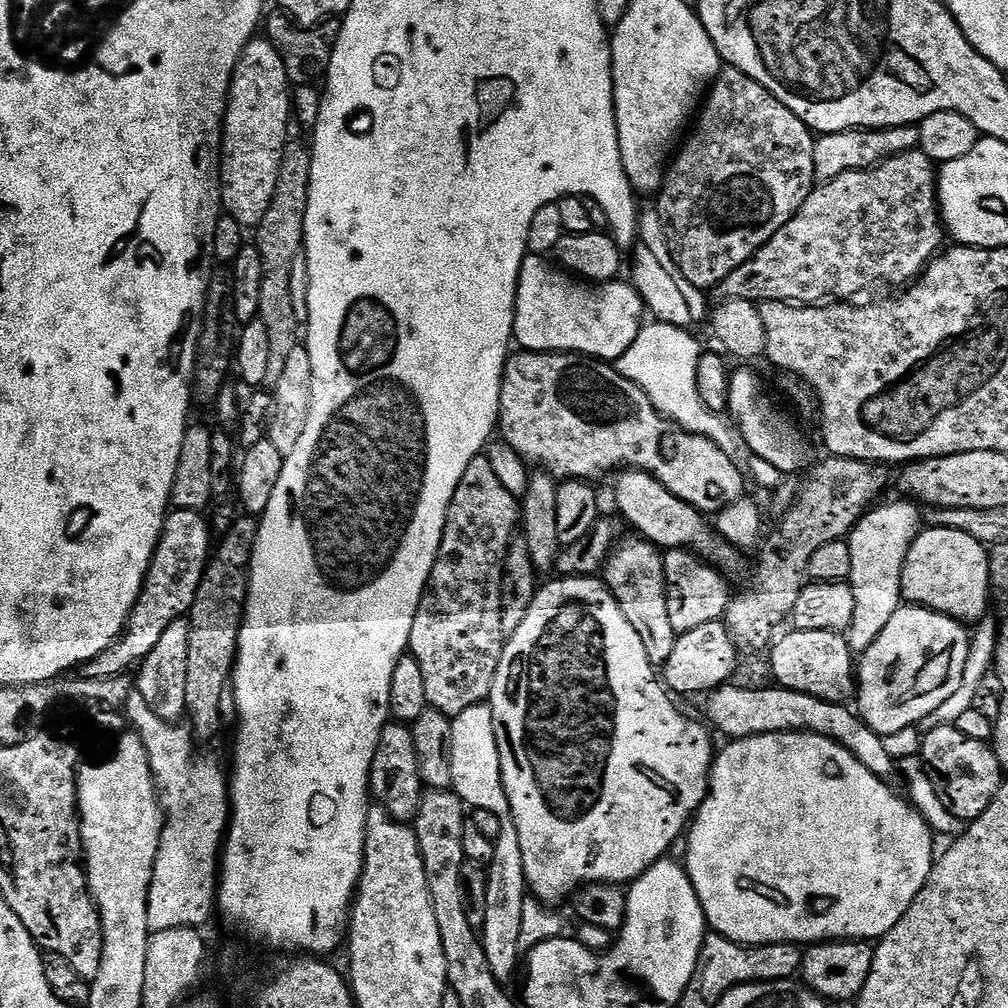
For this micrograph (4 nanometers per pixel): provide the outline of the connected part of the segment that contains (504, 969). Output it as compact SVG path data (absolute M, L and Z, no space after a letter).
M487 703L475 704L462 714L458 714L452 721L452 788L457 796L464 801L469 809L478 812L489 812L500 819L500 833L495 840L494 862L490 862L486 869L488 885L486 886L486 922L482 929L482 939L486 950L486 962L490 962L490 970L494 978L501 982L508 982L512 975L517 975L516 959L522 956L519 948L522 927L523 900L530 896L526 870L522 866L522 842L518 838L516 823L509 818L508 795L504 789L504 779L500 773L500 755L498 742L494 738L494 718L491 707Z

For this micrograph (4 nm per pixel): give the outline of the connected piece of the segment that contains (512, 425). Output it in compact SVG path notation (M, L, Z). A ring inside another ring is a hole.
M523 350L517 351L516 353L509 355L508 363L504 365L504 381L500 383L500 419L498 421L498 432L499 435L505 440L506 443L509 444L510 447L514 449L514 451L524 459L529 465L532 464L541 464L543 471L545 473L551 474L553 477L556 478L567 478L569 480L586 480L589 482L596 482L596 479L599 476L604 476L609 472L609 474L615 473L617 470L639 470L641 472L648 472L652 475L658 482L662 482L662 486L666 486L666 490L670 490L670 494L674 494L678 498L682 498L682 502L686 502L690 506L694 506L698 511L703 512L705 514L715 514L717 512L721 512L723 508L726 506L730 506L734 502L738 502L744 495L744 478L746 480L745 473L742 471L740 473L740 468L738 465L732 461L733 457L729 455L729 453L723 452L719 446L712 440L707 440L705 436L698 436L694 432L688 432L685 428L681 428L679 424L673 424L671 420L668 419L666 416L662 416L658 409L650 402L650 398L646 393L640 389L638 385L634 382L630 382L630 378L626 378L622 375L619 370L611 363L602 361L602 360L593 360L591 356L581 356L574 352L525 352Z

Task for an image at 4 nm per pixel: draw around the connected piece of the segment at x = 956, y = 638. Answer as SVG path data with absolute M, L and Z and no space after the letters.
M901 606L894 614L894 618L886 622L886 628L878 634L878 638L874 638L872 645L859 657L860 719L883 737L923 725L927 716L934 714L934 710L938 710L938 706L942 706L942 702L946 702L946 698L950 698L950 694L954 694L954 690L962 686L969 639L969 629L953 616L944 616L932 608Z

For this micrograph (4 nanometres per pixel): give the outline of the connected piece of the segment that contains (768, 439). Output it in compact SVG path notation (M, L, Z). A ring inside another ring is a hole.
M740 366L737 368L740 369L737 372L735 369L731 373L732 381L730 382L728 412L734 424L734 419L736 419L737 425L735 424L735 427L738 429L738 436L743 447L745 444L749 448L748 452L751 455L770 462L771 466L776 467L782 474L800 471L803 473L813 463L812 452L808 449L807 438L800 433L800 428L794 421L783 420L780 417L779 410L772 405L771 398L764 393L759 378L748 369L751 367ZM738 427L740 427L740 432Z

